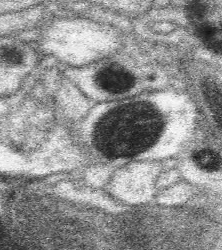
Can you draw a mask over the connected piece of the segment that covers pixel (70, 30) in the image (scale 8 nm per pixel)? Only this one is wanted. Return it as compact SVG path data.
M54 19L50 25L40 27L40 51L46 55L54 55L58 61L64 61L72 67L84 67L94 61L100 61L104 57L114 55L122 49L122 39L118 35L116 27L84 21L84 19Z

